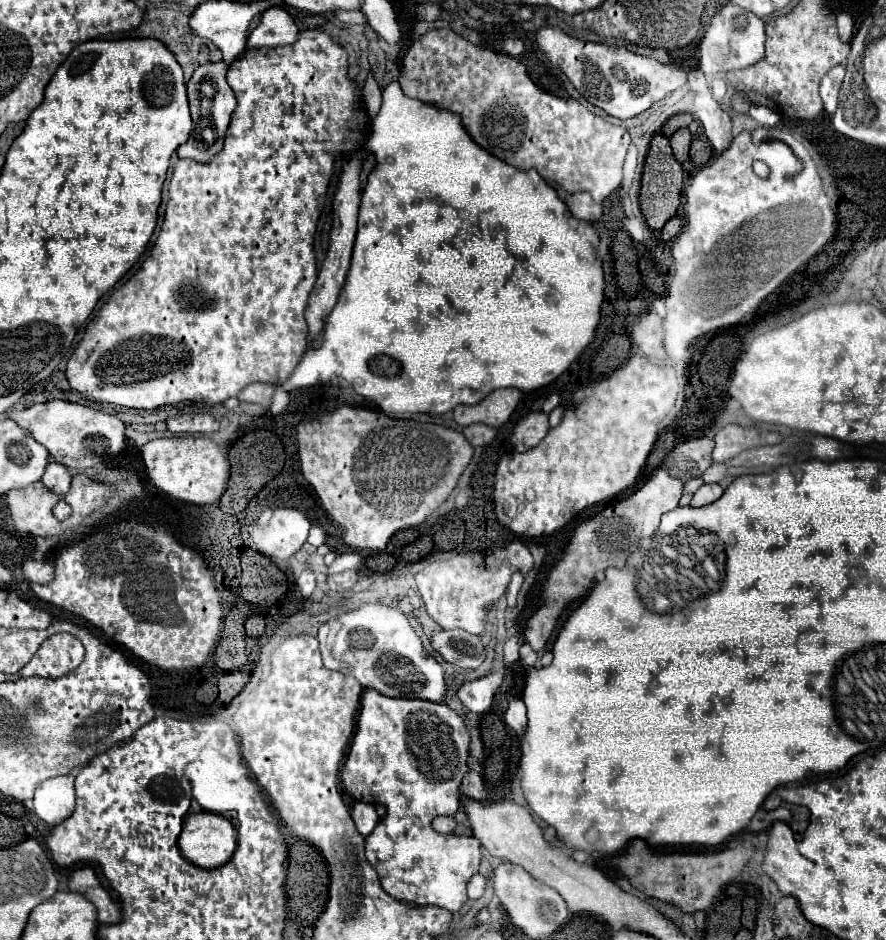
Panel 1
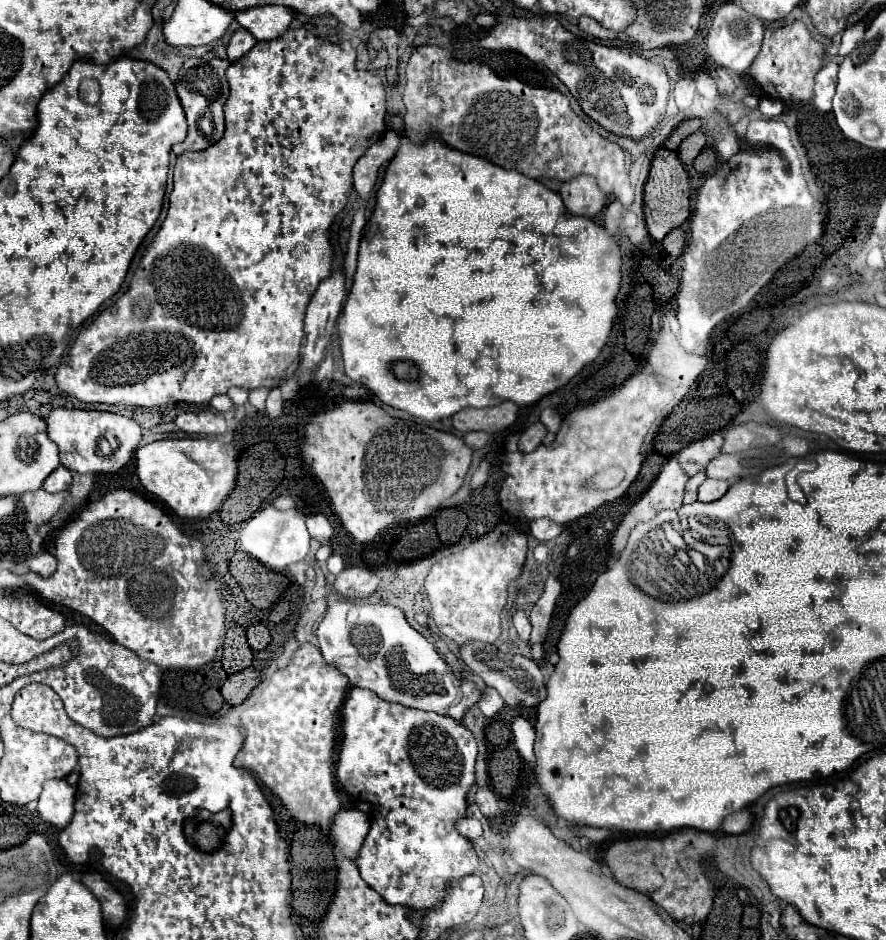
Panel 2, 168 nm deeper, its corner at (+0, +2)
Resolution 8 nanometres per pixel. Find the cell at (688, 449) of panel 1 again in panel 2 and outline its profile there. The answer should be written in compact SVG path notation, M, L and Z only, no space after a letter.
M714 434L714 436L706 438L706 440L690 444L682 452L678 452L674 458L682 464L682 468L688 472L688 476L694 476L694 474L706 470L706 464L714 456L720 454L722 444L724 444L724 436L722 434Z

